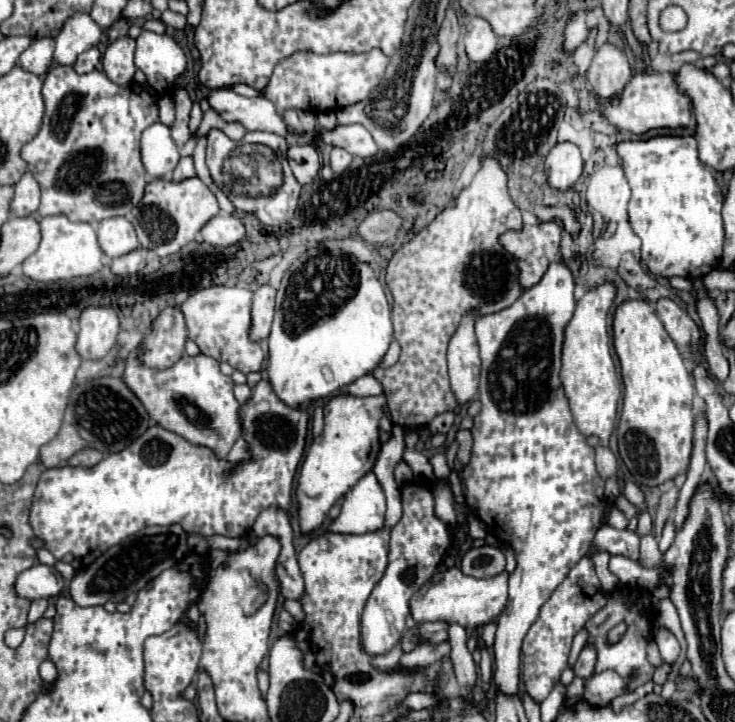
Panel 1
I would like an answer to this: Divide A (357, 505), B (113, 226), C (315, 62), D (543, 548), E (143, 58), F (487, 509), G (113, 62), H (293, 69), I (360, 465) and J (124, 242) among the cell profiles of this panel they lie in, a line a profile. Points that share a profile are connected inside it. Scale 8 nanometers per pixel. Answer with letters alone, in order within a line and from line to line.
A
B J
C H
D F
E
G
I

